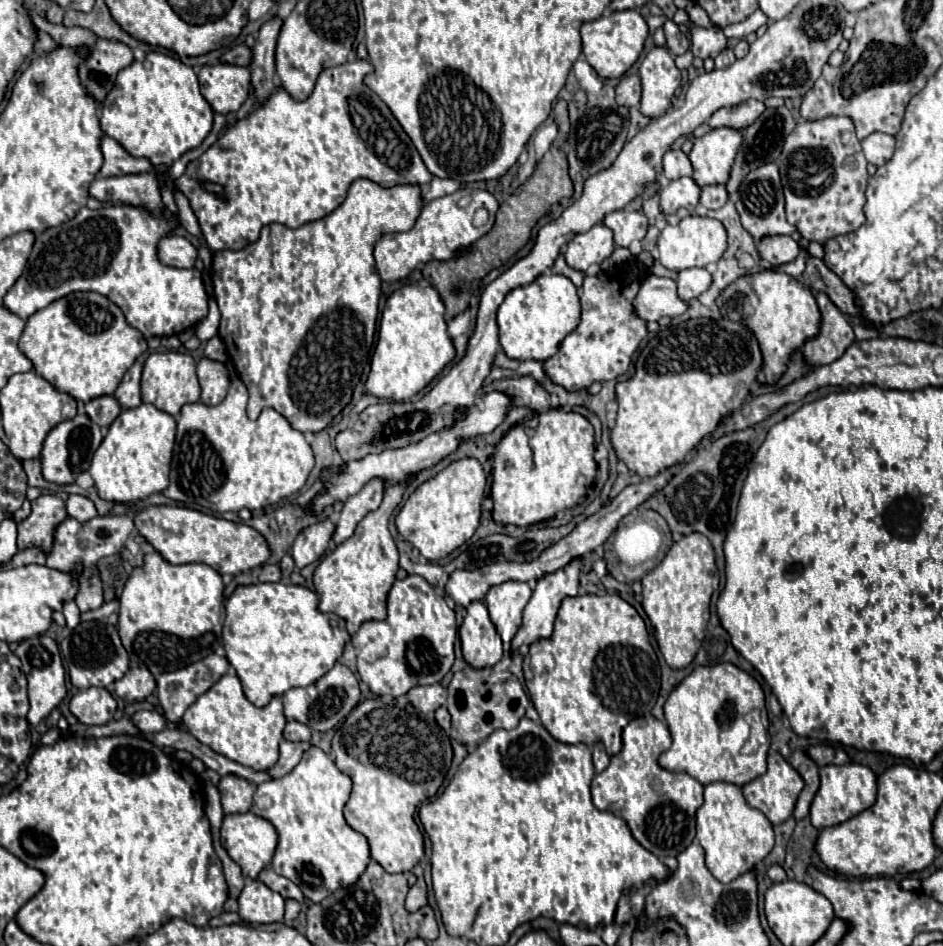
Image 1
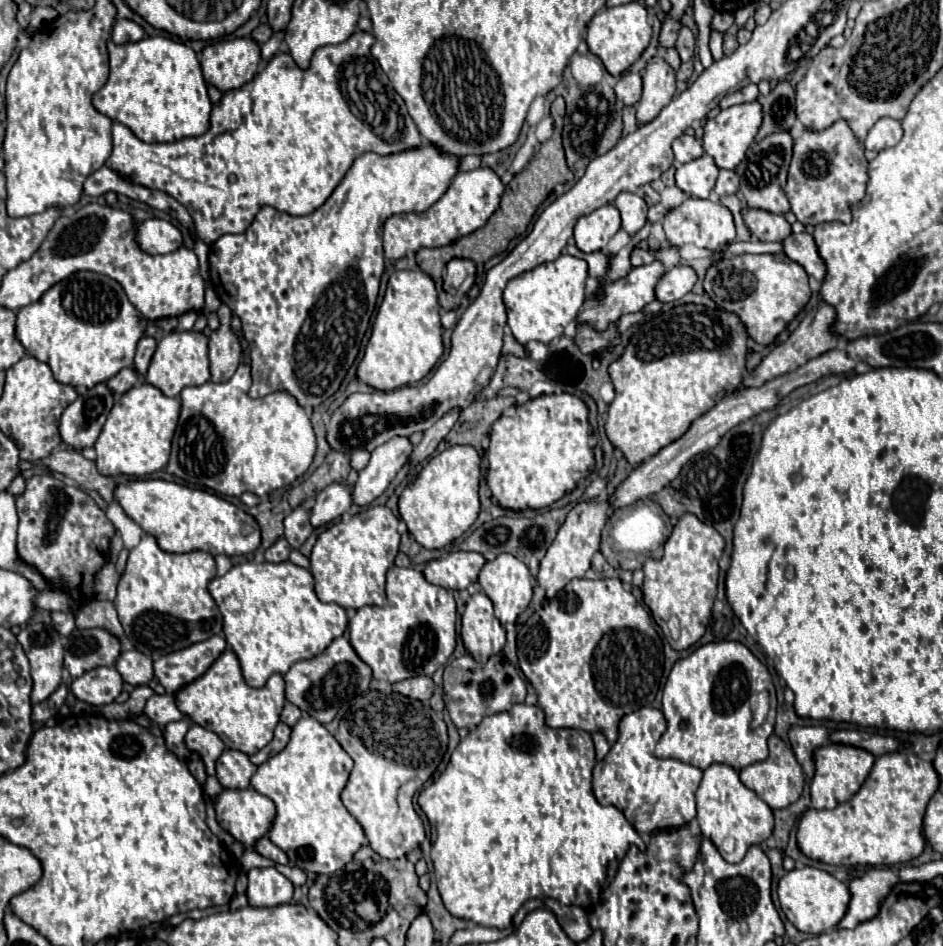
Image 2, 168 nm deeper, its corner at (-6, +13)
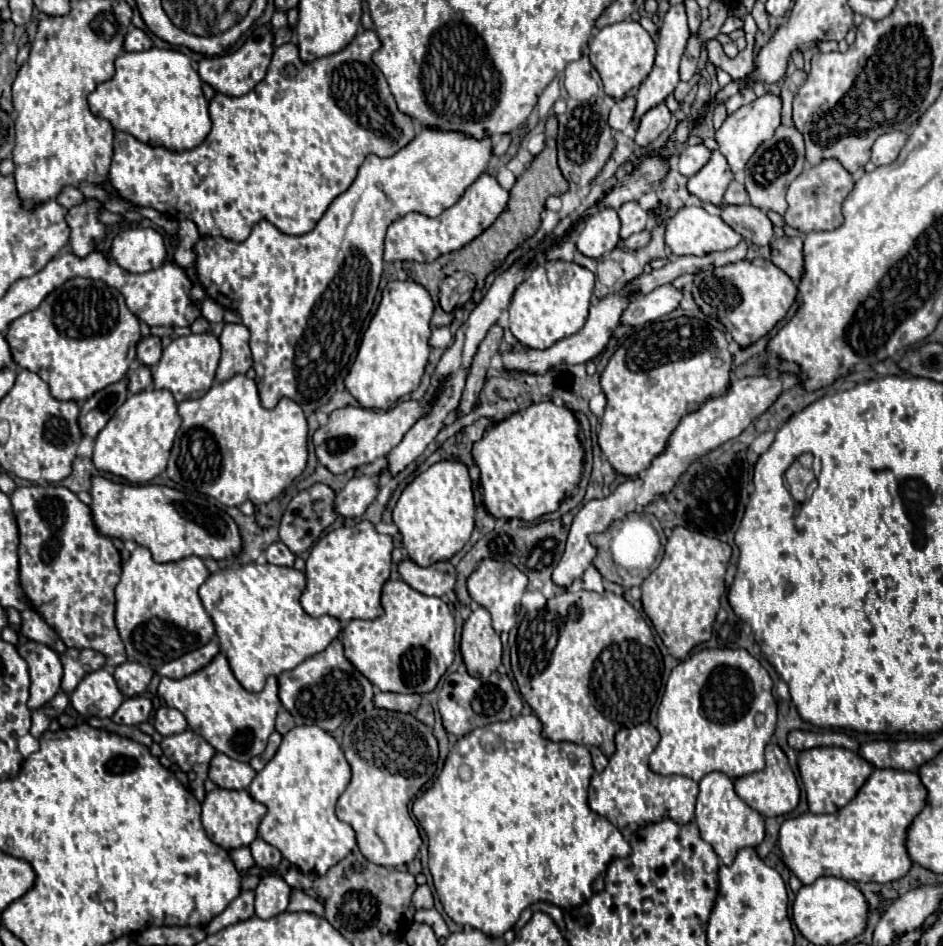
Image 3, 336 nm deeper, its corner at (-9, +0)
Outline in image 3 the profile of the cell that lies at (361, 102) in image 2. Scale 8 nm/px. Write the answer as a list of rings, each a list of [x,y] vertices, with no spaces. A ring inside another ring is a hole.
[[[362,29],[352,39],[352,43],[348,47],[344,47],[342,51],[338,51],[334,55],[318,57],[318,59],[314,59],[310,63],[302,63],[300,55],[298,55],[298,47],[294,43],[284,43],[284,45],[276,47],[274,61],[270,61],[266,77],[250,93],[246,93],[242,97],[230,97],[230,95],[224,95],[224,93],[216,93],[210,99],[208,113],[210,113],[210,119],[212,119],[212,131],[208,133],[208,137],[206,137],[206,141],[202,145],[198,145],[198,147],[194,147],[190,151],[172,151],[172,149],[166,149],[166,147],[160,147],[160,145],[144,143],[144,141],[136,139],[136,137],[132,137],[128,133],[116,131],[116,135],[114,135],[114,157],[112,157],[112,165],[110,165],[110,183],[118,189],[122,199],[134,201],[140,207],[152,207],[152,209],[156,209],[156,211],[172,217],[172,219],[190,219],[190,221],[194,221],[198,231],[200,231],[200,235],[204,235],[204,237],[226,237],[226,239],[232,239],[232,241],[240,243],[240,241],[244,241],[250,235],[252,225],[256,225],[262,219],[270,221],[276,229],[280,229],[286,235],[304,235],[304,233],[312,231],[314,225],[324,215],[324,211],[328,209],[328,205],[340,193],[344,193],[352,185],[352,181],[354,181],[354,177],[358,173],[358,167],[362,165],[366,155],[376,153],[380,157],[390,157],[398,149],[408,145],[414,139],[414,135],[416,135],[412,117],[402,113],[396,107],[396,101],[390,95],[390,89],[388,89],[388,83],[386,83],[384,75],[372,63],[372,53],[378,51],[380,45],[382,45],[380,37],[376,35],[374,29]]]

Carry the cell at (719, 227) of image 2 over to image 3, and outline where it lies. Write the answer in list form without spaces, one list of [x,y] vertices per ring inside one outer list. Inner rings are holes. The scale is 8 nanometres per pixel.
[[[680,207],[666,223],[666,245],[674,255],[706,255],[712,251],[726,251],[736,247],[742,237],[728,227],[718,215],[710,215],[702,207]]]

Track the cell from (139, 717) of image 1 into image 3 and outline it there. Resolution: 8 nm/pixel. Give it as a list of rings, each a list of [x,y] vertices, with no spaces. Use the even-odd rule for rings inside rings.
[[[160,707],[156,711],[156,719],[154,719],[154,729],[160,733],[160,735],[176,735],[180,731],[186,731],[188,729],[188,723],[186,723],[186,717],[178,711],[178,709],[172,709],[172,707]]]

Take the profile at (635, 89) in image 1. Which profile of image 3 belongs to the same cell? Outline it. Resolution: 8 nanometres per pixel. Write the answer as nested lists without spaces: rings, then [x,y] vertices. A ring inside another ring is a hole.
[[[624,97],[624,99],[616,101],[616,105],[612,107],[610,117],[608,117],[610,129],[624,131],[630,125],[630,121],[632,121],[634,109],[636,109],[636,99],[634,97]]]

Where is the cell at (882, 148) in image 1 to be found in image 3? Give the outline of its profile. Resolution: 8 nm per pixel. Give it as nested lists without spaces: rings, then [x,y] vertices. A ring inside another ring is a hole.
[[[892,131],[892,133],[878,137],[872,147],[872,163],[874,165],[888,165],[888,163],[896,161],[902,147],[906,145],[906,139],[908,139],[908,135],[902,131]]]

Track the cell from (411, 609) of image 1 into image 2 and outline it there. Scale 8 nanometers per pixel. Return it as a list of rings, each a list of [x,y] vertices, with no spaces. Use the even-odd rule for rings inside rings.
[[[393,566],[387,572],[387,604],[381,608],[363,606],[355,612],[355,616],[349,620],[351,630],[351,644],[359,658],[373,670],[373,676],[377,680],[389,680],[389,682],[401,682],[411,676],[433,676],[433,672],[447,664],[449,656],[455,650],[455,598],[453,592],[435,586],[425,580],[423,572],[417,568],[399,568]]]

